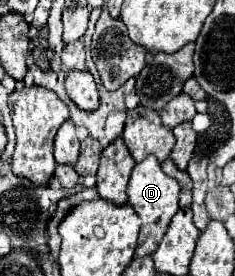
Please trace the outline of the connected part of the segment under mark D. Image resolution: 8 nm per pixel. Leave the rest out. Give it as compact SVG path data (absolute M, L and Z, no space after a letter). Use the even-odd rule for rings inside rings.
M152 155L134 167L134 171L130 175L130 183L128 183L128 203L132 205L132 209L136 209L136 215L142 221L140 235L138 235L138 247L136 247L134 257L144 257L144 255L150 255L158 249L158 245L170 225L170 219L180 209L178 195L180 195L178 181L164 175L160 169L160 163Z

